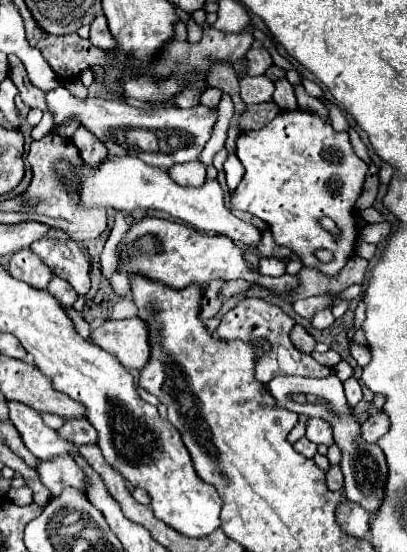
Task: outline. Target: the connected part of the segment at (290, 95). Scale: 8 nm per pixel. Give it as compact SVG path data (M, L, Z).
M287 78L275 82L275 94L273 94L273 102L281 108L281 110L297 110L297 98L295 98L295 90L293 86L287 82Z

